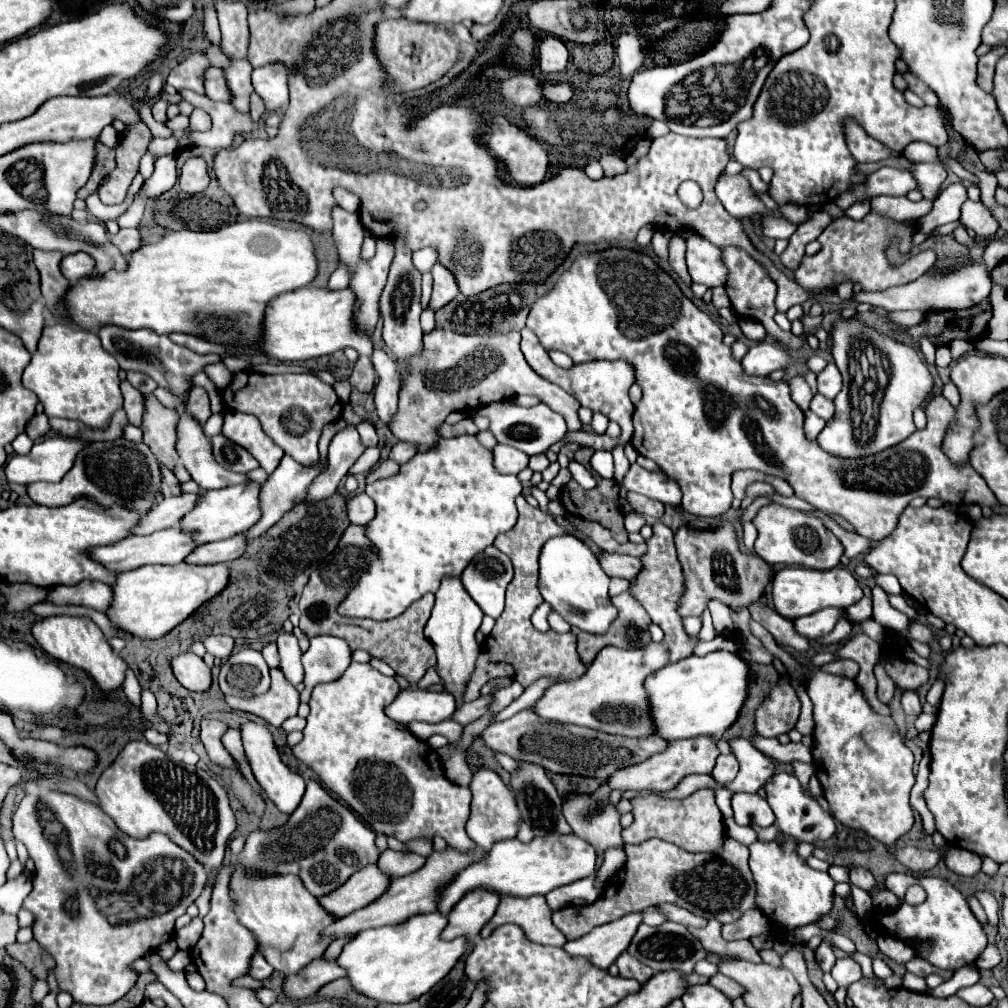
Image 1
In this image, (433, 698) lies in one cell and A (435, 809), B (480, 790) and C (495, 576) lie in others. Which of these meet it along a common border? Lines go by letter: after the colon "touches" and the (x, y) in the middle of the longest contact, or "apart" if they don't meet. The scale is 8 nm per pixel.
A: touches (387, 714)
B: apart
C: apart

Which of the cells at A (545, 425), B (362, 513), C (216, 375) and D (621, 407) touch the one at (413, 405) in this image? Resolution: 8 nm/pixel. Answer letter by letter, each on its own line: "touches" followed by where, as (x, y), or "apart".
A: touches (557, 413)
B: apart
C: apart
D: touches (544, 377)

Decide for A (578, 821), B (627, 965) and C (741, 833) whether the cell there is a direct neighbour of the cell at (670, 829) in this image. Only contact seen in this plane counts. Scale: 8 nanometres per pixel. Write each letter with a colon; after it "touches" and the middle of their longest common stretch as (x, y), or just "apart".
A: touches (621, 836)
B: apart
C: touches (724, 828)

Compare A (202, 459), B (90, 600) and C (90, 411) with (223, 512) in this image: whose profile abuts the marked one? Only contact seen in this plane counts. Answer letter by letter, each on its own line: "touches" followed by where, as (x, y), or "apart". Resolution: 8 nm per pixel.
A: touches (226, 487)
B: apart
C: apart

